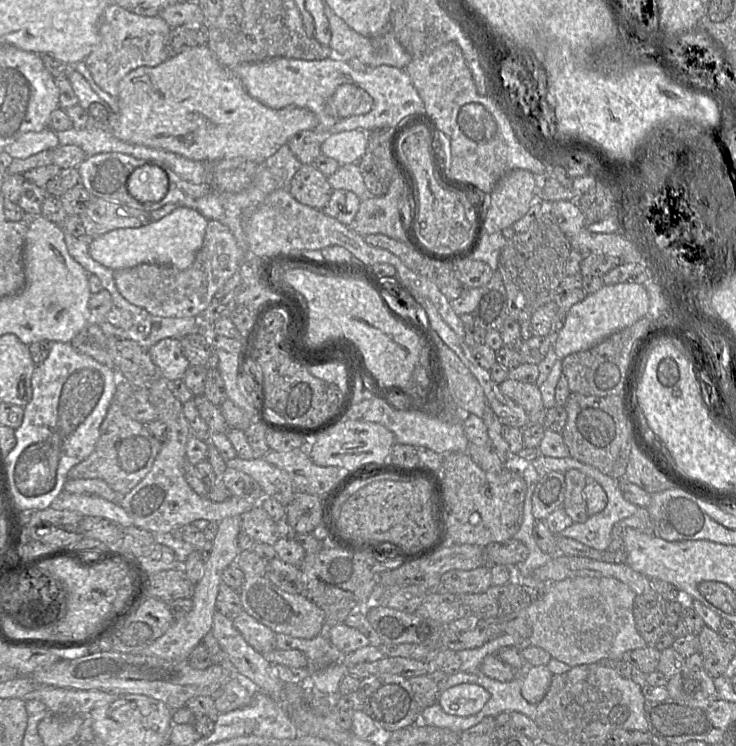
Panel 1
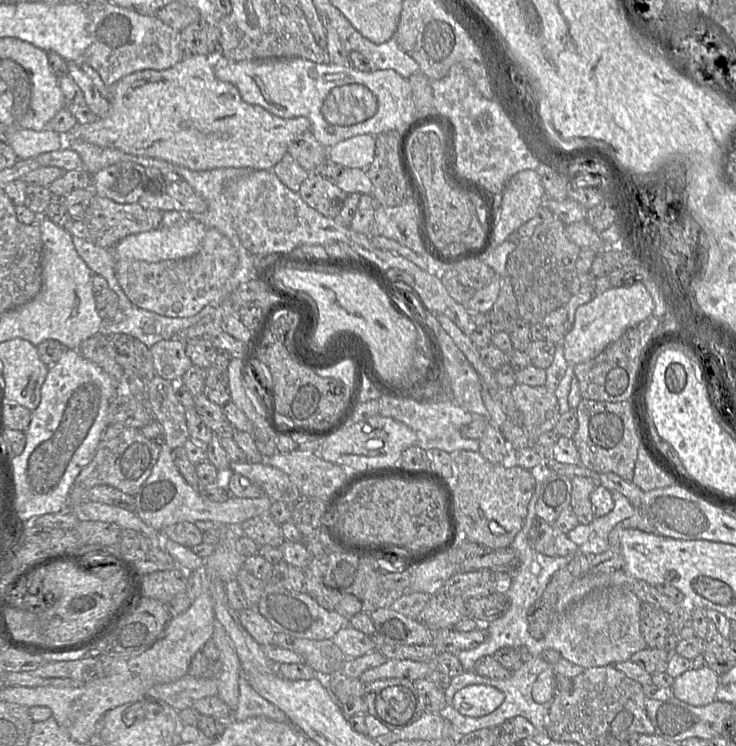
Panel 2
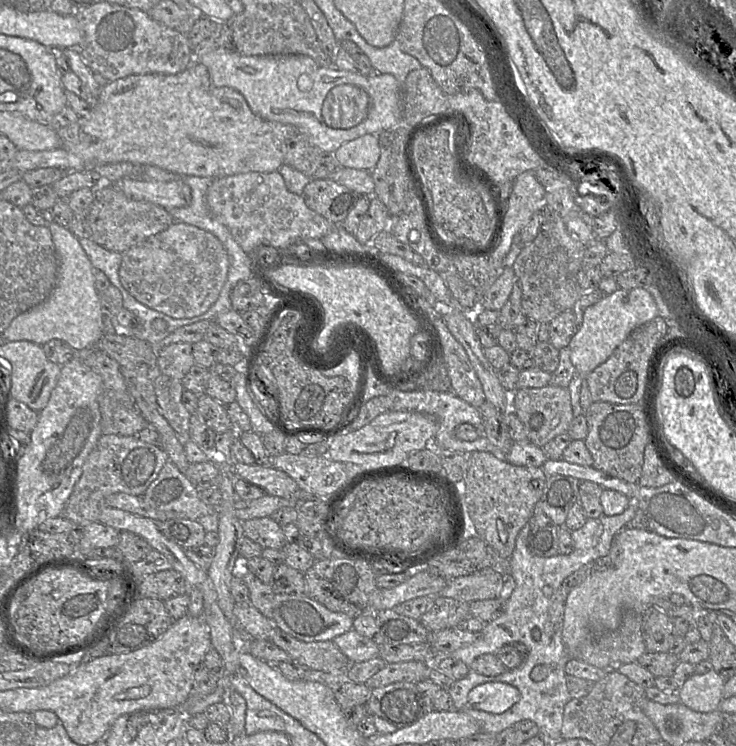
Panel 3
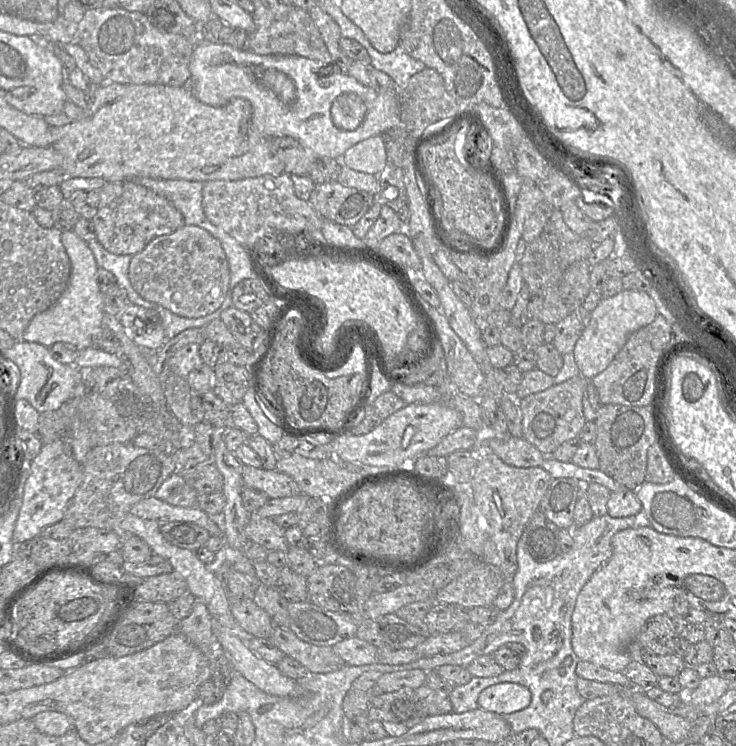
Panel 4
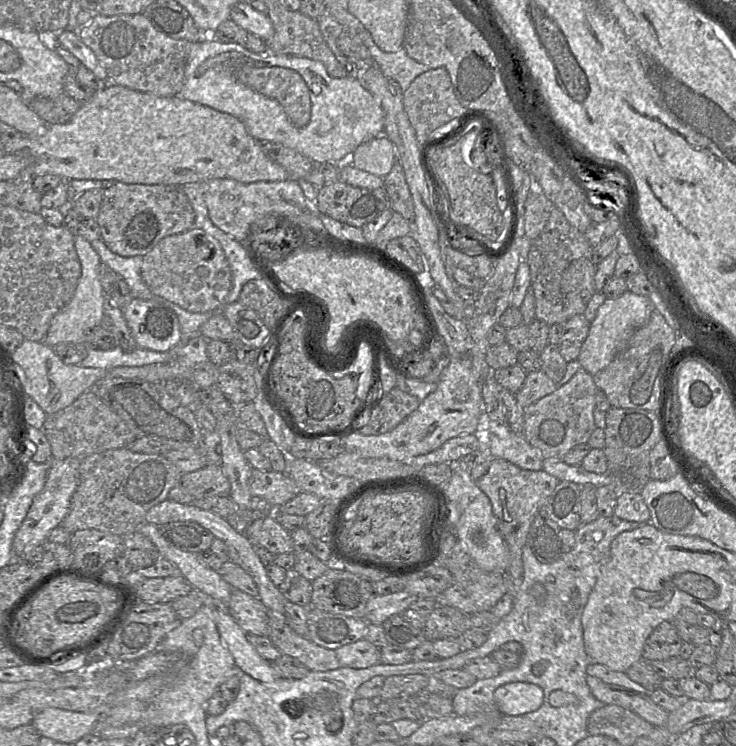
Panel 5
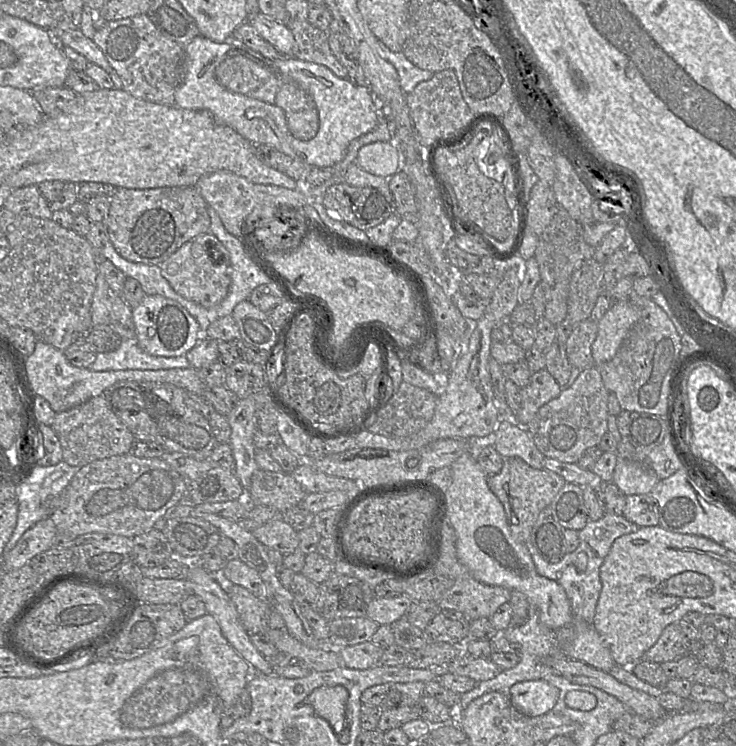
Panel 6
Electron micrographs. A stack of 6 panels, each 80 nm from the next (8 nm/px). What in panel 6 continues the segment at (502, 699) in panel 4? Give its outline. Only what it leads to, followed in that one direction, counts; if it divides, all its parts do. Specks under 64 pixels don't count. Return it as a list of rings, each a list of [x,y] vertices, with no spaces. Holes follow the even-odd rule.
[[[544,680],[523,681],[507,692],[512,706],[527,717],[549,713],[557,703],[560,690]]]

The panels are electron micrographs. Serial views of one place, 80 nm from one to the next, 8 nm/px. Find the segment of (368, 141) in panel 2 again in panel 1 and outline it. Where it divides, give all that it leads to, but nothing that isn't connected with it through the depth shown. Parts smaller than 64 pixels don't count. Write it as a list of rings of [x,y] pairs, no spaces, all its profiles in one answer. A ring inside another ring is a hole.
[[[343,131],[324,136],[320,150],[321,154],[333,158],[340,165],[358,163],[365,153],[367,142],[367,131]]]

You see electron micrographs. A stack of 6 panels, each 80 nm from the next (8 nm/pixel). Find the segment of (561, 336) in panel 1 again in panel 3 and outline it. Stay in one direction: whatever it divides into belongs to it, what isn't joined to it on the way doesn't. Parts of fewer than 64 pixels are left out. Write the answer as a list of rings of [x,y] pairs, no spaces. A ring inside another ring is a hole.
[[[619,288],[586,308],[582,323],[567,346],[577,374],[585,377],[604,363],[635,328],[658,316],[657,311],[655,300],[644,288]]]

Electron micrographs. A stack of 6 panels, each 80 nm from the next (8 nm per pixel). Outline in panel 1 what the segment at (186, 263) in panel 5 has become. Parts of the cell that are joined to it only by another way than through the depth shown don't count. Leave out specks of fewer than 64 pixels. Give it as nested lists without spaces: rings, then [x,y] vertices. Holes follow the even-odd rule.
[[[208,220],[201,249],[192,265],[186,270],[158,264],[140,264],[132,268],[117,269],[113,272],[118,292],[131,304],[159,317],[184,318],[197,316],[210,304],[214,295],[235,274],[244,260],[244,252],[239,247],[229,228],[219,220]]]

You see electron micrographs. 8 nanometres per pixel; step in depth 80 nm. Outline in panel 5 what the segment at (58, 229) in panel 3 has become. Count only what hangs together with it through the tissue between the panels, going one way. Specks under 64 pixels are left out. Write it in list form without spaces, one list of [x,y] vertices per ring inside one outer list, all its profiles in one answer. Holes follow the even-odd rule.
[[[75,234],[74,246],[81,264],[81,276],[71,300],[52,318],[43,342],[51,347],[60,343],[86,343],[87,334],[100,326],[107,304],[107,296],[99,280],[101,264],[98,253],[91,243],[82,236]]]

